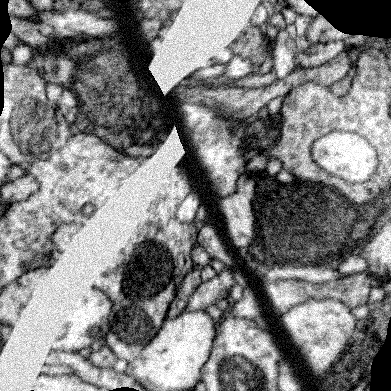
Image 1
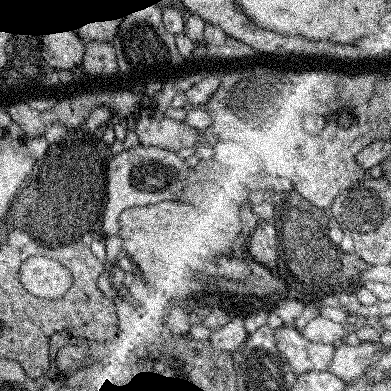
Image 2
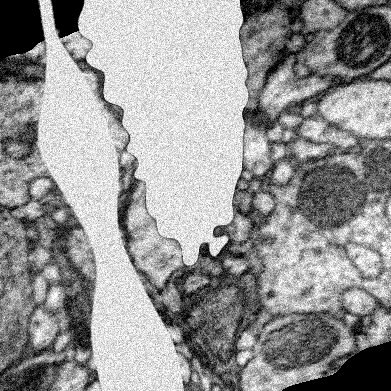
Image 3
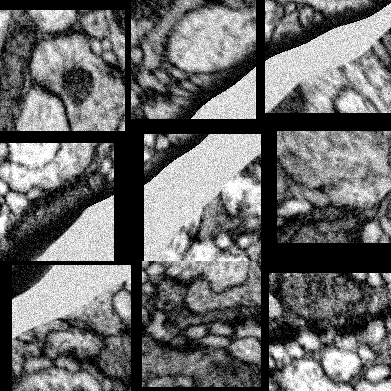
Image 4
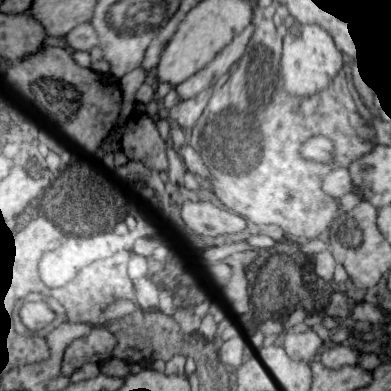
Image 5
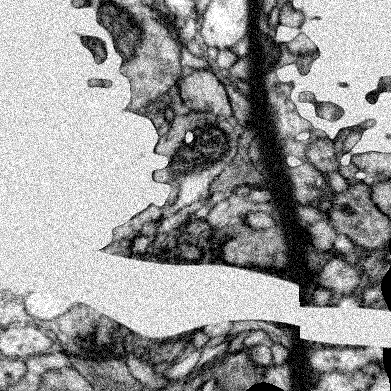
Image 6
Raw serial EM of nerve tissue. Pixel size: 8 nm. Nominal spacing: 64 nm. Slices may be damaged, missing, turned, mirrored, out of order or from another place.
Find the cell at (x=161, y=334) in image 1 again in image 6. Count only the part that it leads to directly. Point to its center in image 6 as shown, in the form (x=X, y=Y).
(x=231, y=15)

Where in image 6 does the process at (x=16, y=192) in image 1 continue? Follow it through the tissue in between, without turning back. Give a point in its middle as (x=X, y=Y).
(x=323, y=158)

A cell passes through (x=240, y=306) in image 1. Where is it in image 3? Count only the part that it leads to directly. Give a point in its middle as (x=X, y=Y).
(x=282, y=91)

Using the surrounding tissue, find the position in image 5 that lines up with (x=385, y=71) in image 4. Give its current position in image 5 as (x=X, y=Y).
(x=361, y=116)

